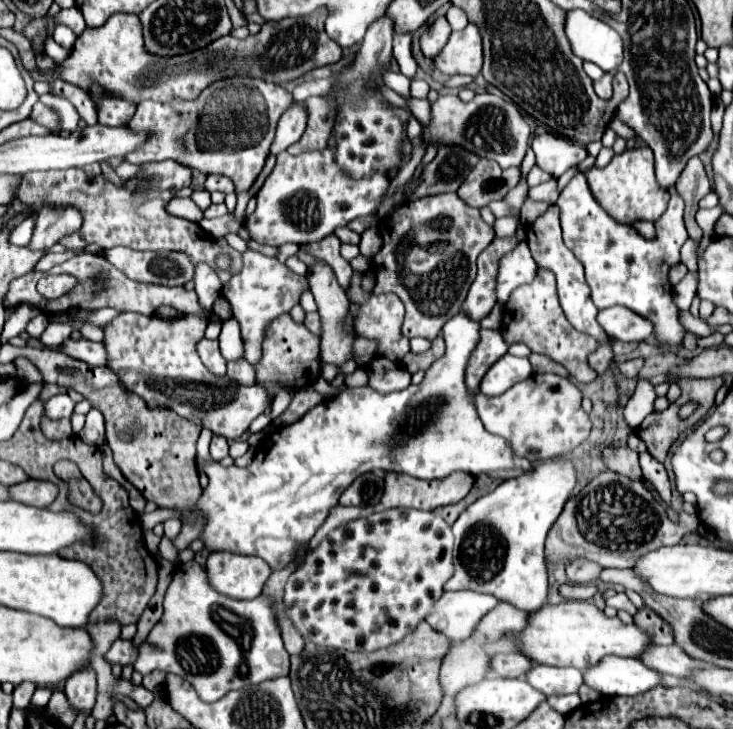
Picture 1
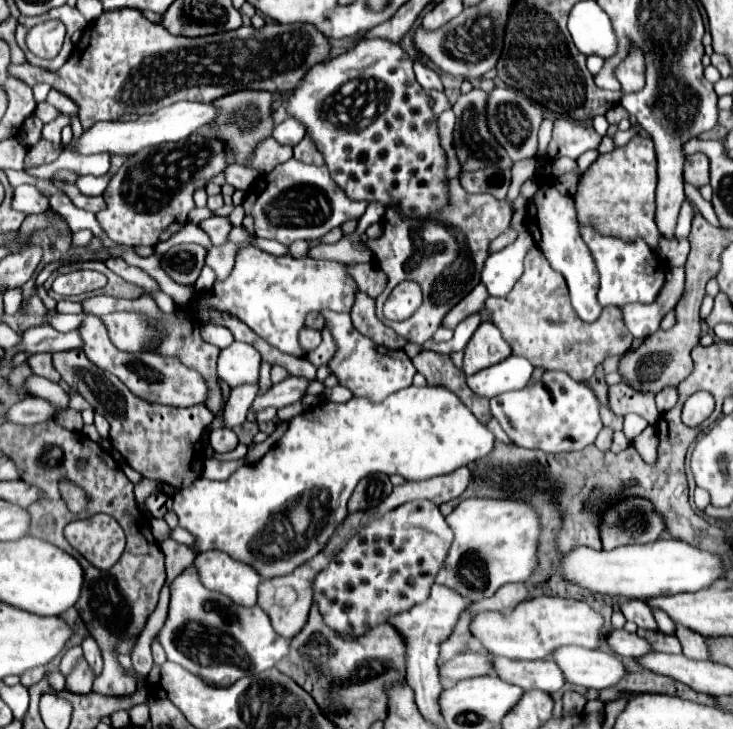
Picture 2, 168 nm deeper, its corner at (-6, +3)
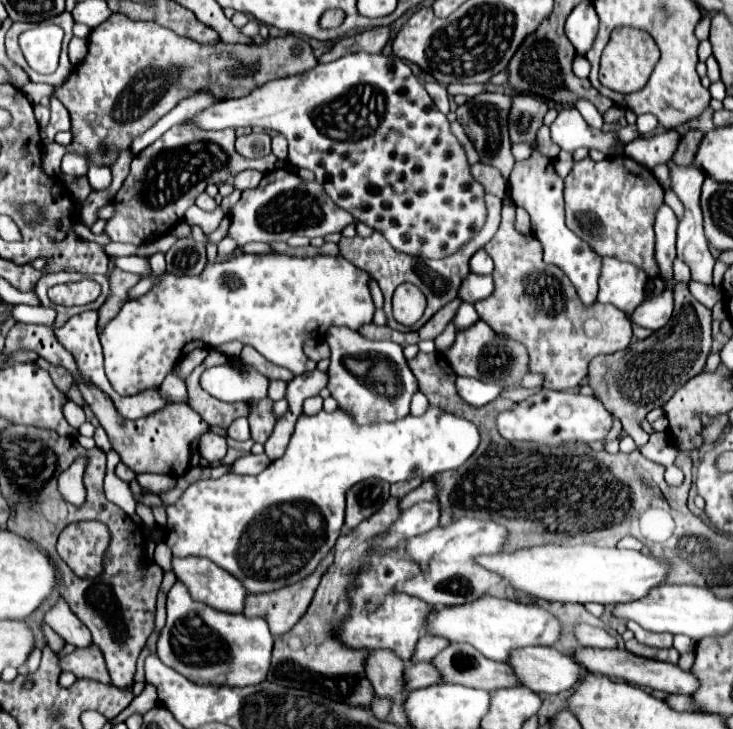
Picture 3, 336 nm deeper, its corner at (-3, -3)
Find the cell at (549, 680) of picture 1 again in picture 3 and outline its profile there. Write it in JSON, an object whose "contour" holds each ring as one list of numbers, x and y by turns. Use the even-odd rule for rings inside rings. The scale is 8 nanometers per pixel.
{"contour":[[449,644,439,656,435,656,433,664,443,672,443,680,451,684,483,688,489,692,521,686,509,664,487,660,469,644]]}

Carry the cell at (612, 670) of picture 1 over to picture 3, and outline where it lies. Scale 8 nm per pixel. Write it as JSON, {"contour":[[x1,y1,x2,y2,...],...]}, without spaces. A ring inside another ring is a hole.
{"contour":[[521,648,509,664,519,672,523,686,537,694,559,694,573,690,581,680,579,662,555,648]]}

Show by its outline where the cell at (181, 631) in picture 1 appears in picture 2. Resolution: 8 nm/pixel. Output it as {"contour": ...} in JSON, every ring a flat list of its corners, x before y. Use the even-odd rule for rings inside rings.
{"contour":[[194,566,186,568,170,584,168,618,158,638,170,662,180,664,210,686,230,686,244,676,274,668,290,646,286,638,274,632,268,614,260,606,244,608,224,594,206,590]]}

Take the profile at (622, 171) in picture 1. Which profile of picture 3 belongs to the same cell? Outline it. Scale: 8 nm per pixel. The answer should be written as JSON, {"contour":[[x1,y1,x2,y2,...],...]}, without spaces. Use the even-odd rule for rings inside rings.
{"contour":[[619,154,601,162,585,158,573,166,565,178,567,228,585,240,599,256,613,256,633,262,651,278,659,276,655,262,655,208,664,203,664,189,651,170]]}

